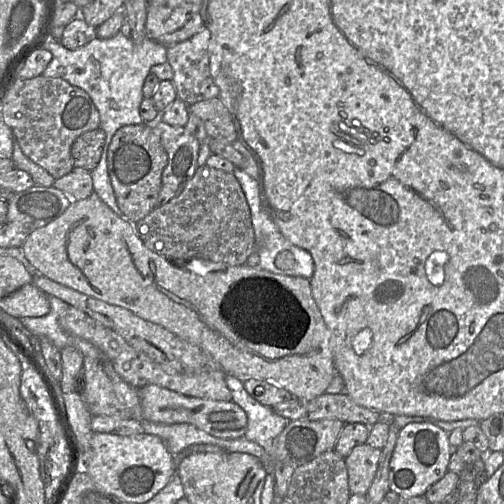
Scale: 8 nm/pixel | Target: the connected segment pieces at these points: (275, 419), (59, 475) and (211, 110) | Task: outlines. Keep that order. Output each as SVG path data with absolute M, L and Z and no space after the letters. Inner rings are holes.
M226 375L226 385L232 395L232 402L241 407L247 415L244 438L269 450L274 439L283 431L290 420L275 413L252 398L244 389L243 381Z
M4 338L4 342L17 356L21 364L20 396L26 403L31 413L37 420L39 426L39 440L37 445L37 456L39 458L40 477L44 483L45 500L49 500L64 479L70 462L70 444L64 427L61 414L53 400L46 385L27 362L25 357Z
M220 97L196 102L190 106L189 113L198 116L204 123L209 138L232 143L237 132L231 115Z

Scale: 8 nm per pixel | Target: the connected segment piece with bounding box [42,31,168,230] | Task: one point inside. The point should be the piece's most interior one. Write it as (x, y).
(112, 71)

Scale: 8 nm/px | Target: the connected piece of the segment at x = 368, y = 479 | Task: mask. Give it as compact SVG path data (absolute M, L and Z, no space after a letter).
M362 444L345 458L351 494L367 495L377 473L381 450Z

